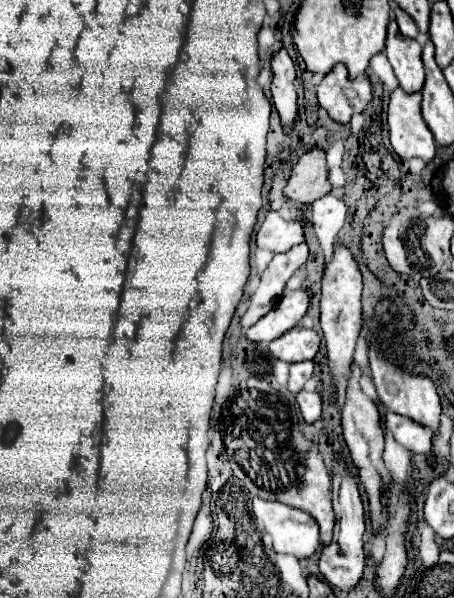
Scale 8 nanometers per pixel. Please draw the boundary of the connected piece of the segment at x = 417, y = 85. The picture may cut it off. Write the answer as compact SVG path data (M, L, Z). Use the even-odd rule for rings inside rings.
M390 20L388 24L386 54L400 86L406 92L422 90L422 84L424 84L424 66L420 60L422 46L416 40L400 34L396 20Z

